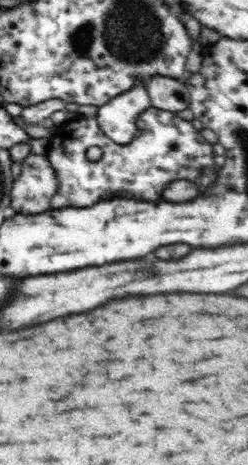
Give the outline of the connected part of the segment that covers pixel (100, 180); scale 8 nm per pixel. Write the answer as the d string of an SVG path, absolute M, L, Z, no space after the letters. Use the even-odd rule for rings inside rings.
M153 107L147 108L139 114L137 120L137 132L127 145L109 143L101 130L96 116L77 117L71 121L65 121L55 127L55 132L49 140L46 153L58 180L57 192L51 197L51 209L62 208L87 208L99 200L123 198L144 200L147 202L163 201L163 189L173 180L187 179L198 186L199 195L204 193L207 187L217 178L218 168L213 164L213 144L209 143L191 121L185 120L176 113ZM90 146L99 146L102 156L99 160L87 159L85 152Z

